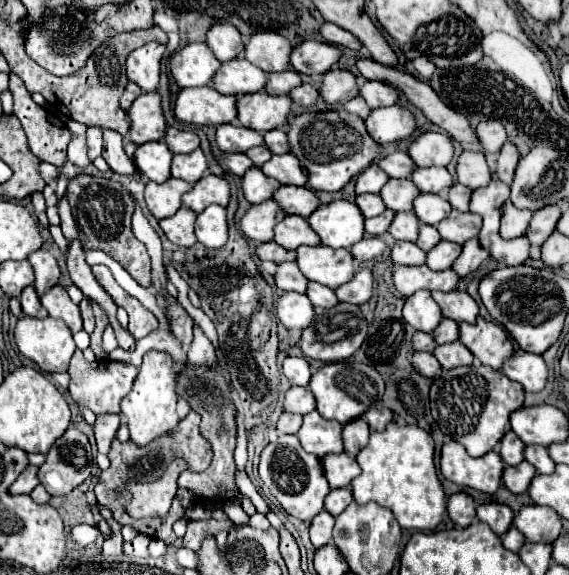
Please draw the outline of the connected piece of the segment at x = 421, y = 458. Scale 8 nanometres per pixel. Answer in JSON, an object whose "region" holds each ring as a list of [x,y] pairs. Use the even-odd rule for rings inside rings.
{"region":[[[390,422],[386,432],[372,432],[370,442],[356,456],[362,474],[352,480],[358,504],[376,502],[392,510],[406,530],[434,530],[446,512],[444,488],[434,466],[434,440],[420,426],[398,426]]]}

